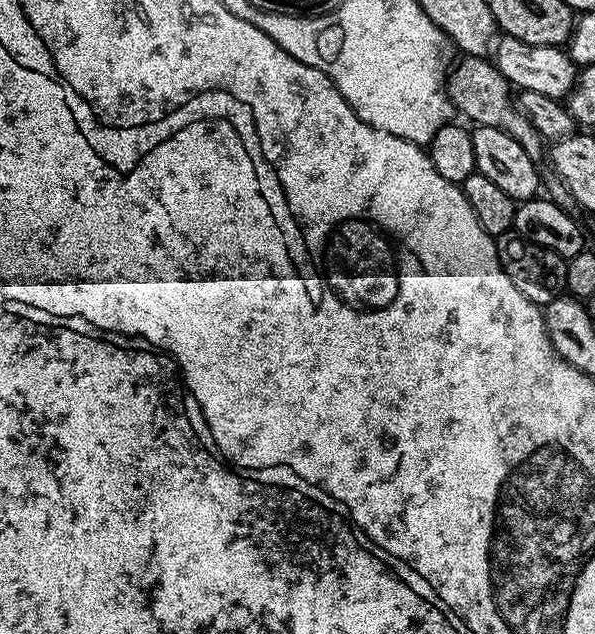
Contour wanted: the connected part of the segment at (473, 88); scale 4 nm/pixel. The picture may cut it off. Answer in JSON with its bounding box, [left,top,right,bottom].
[447,57,543,160]

